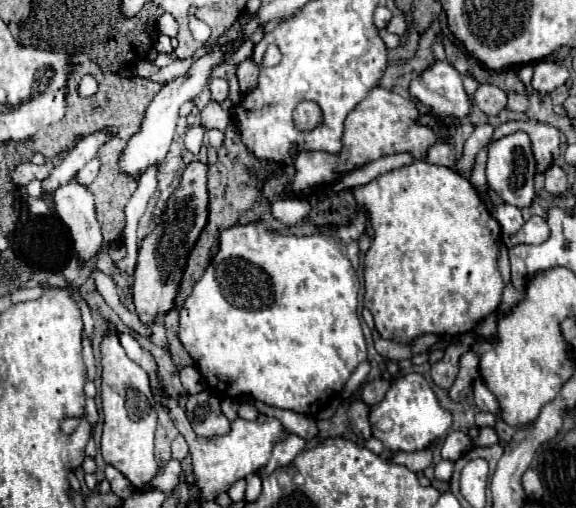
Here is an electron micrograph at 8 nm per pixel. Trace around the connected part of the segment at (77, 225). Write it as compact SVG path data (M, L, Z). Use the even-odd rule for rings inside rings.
M74 179L58 187L54 195L56 213L68 225L72 237L72 251L80 265L92 261L104 247L104 239L96 221L94 199L88 187L78 185Z

